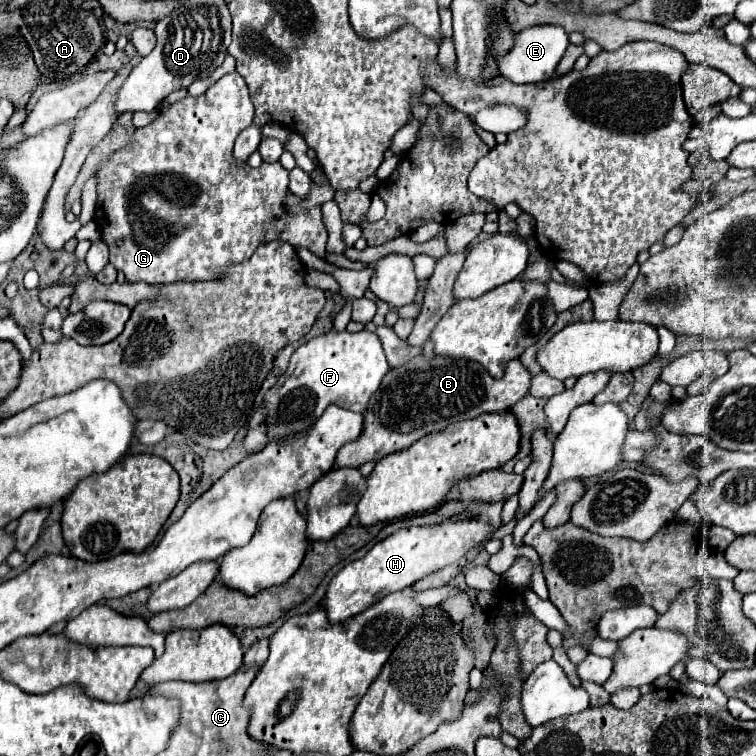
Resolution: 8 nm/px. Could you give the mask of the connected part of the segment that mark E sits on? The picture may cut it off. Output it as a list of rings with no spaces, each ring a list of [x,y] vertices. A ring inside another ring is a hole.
[[[559,26],[525,28],[515,34],[515,44],[513,44],[511,52],[499,60],[499,72],[505,74],[509,80],[515,80],[515,84],[549,80],[555,74],[555,68],[557,68],[559,60],[563,58],[567,46],[569,46],[569,38],[567,38],[565,30]]]

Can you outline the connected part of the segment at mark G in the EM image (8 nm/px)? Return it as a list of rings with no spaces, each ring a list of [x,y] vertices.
[[[233,72],[229,76],[223,76],[213,88],[209,88],[209,92],[205,92],[203,96],[197,98],[183,98],[179,102],[175,102],[165,114],[159,114],[159,118],[145,126],[139,128],[129,144],[125,148],[121,148],[119,152],[115,152],[113,156],[109,156],[99,168],[97,168],[97,176],[99,176],[99,186],[97,186],[97,206],[103,212],[103,220],[101,222],[101,238],[103,242],[109,246],[111,250],[111,264],[121,270],[129,282],[147,282],[147,284],[169,284],[169,282],[179,282],[179,280],[189,280],[189,282],[197,282],[197,280],[215,280],[221,278],[221,274],[225,272],[225,268],[231,262],[243,262],[247,258],[251,258],[251,254],[255,252],[255,248],[263,242],[271,242],[271,240],[283,240],[289,242],[291,246],[303,246],[307,250],[311,250],[315,256],[323,258],[325,256],[325,244],[327,244],[327,230],[321,222],[321,208],[311,208],[309,212],[291,212],[285,206],[285,194],[287,194],[287,184],[289,184],[289,170],[285,170],[279,162],[267,164],[263,162],[263,166],[259,168],[251,168],[247,162],[239,162],[233,156],[233,142],[235,136],[247,128],[253,122],[253,104],[245,86],[245,80]]]

